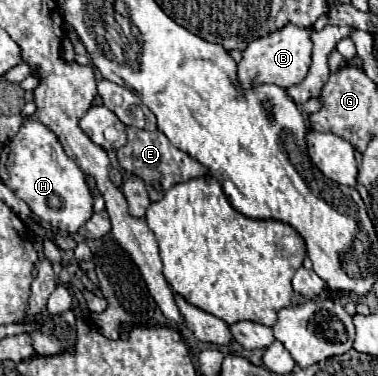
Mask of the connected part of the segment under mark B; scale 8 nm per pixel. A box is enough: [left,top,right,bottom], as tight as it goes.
[237,25,311,91]

